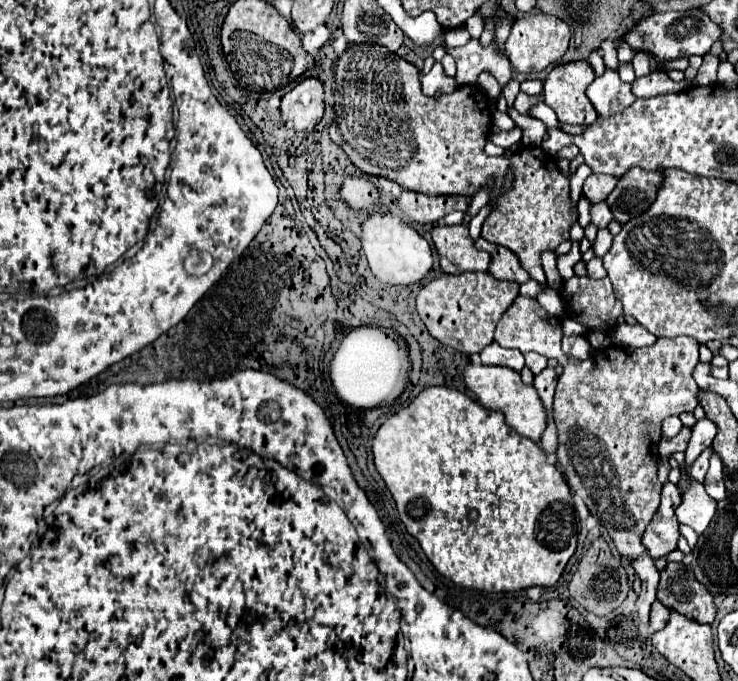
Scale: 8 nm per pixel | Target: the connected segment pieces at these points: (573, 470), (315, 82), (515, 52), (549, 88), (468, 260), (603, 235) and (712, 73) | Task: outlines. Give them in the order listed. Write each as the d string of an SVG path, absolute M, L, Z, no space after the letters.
M517 297L509 311L501 317L495 331L495 341L501 347L513 347L521 353L537 351L547 359L554 358L565 369L559 377L553 401L553 415L557 425L557 461L563 467L571 489L585 501L591 515L595 515L601 525L609 531L617 551L627 559L637 559L647 549L641 545L645 527L651 523L661 495L661 483L657 479L657 445L661 439L661 423L671 415L681 415L683 411L695 411L699 405L697 393L699 387L693 381L693 367L699 361L699 343L697 339L677 337L677 339L659 339L651 347L607 347L593 353L587 361L577 361L561 351L561 319L541 311L541 305L529 297Z
M315 77L303 79L281 99L281 115L303 133L311 133L315 129L323 117L323 109L323 83Z
M529 15L521 17L513 23L511 35L505 41L505 51L511 61L511 65L521 71L521 73L533 73L533 71L543 71L547 65L559 61L571 41L571 29L567 27L565 21L557 19L555 15Z
M571 61L557 65L545 79L543 97L545 103L557 113L563 125L589 125L597 121L597 111L585 95L587 85L595 79L595 73L587 61Z
M449 225L435 227L431 231L433 243L441 257L441 269L445 273L463 273L463 271L487 271L491 265L491 255L479 251L473 245L467 225Z
M599 229L597 233L597 239L593 243L593 251L597 257L603 257L609 249L611 249L611 243L613 243L613 235L609 233L609 229Z
M707 53L703 57L703 65L697 71L697 77L693 79L693 85L715 85L717 67L719 67L719 57L713 57Z

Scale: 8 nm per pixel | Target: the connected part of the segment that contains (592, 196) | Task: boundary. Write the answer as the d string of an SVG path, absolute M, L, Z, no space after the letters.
M589 175L585 185L583 185L583 195L591 201L591 203L599 203L603 199L607 199L607 195L615 189L617 185L617 177L613 175Z

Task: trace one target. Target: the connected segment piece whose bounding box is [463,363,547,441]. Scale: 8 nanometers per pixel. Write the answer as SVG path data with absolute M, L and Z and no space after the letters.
M467 363L463 369L463 379L465 379L465 385L475 393L477 401L483 407L501 411L505 415L505 423L509 427L513 427L519 435L529 437L531 441L539 441L539 437L545 429L545 423L547 423L547 413L545 413L535 389L531 385L525 385L517 371L511 371L509 367L499 367L499 365Z

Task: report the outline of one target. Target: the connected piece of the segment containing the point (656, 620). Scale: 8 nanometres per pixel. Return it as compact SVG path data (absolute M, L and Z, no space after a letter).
M655 601L653 607L651 607L651 627L653 627L655 631L659 631L659 629L665 627L667 619L669 619L667 607L665 607L661 601Z

